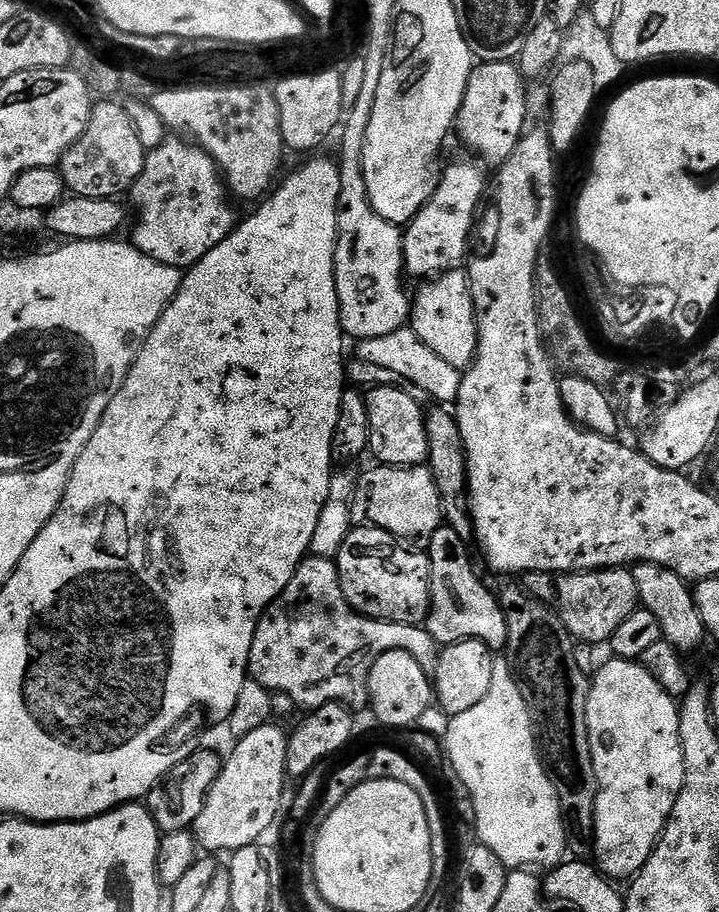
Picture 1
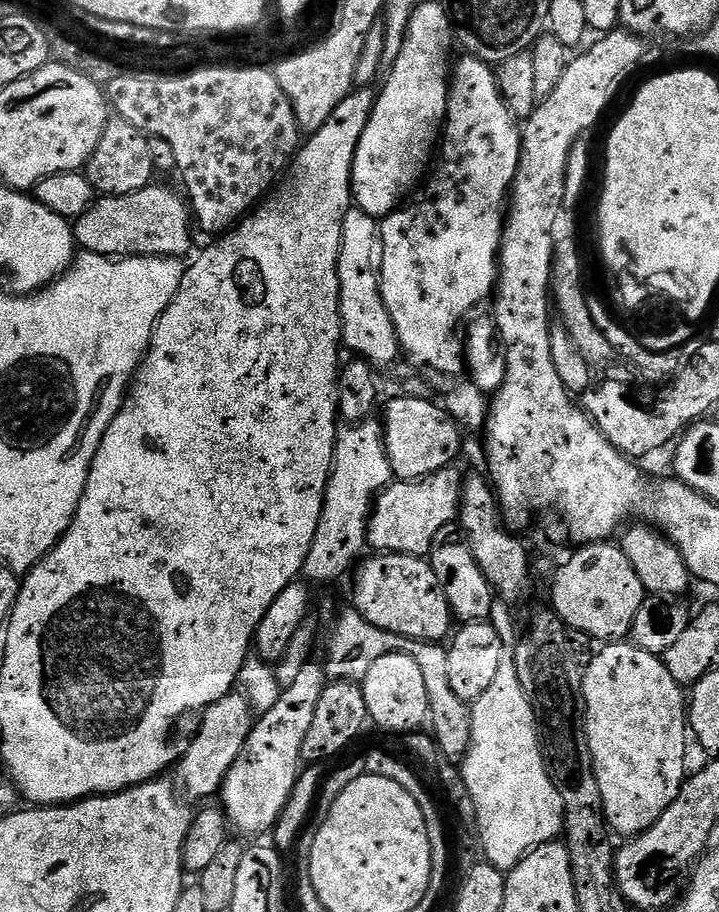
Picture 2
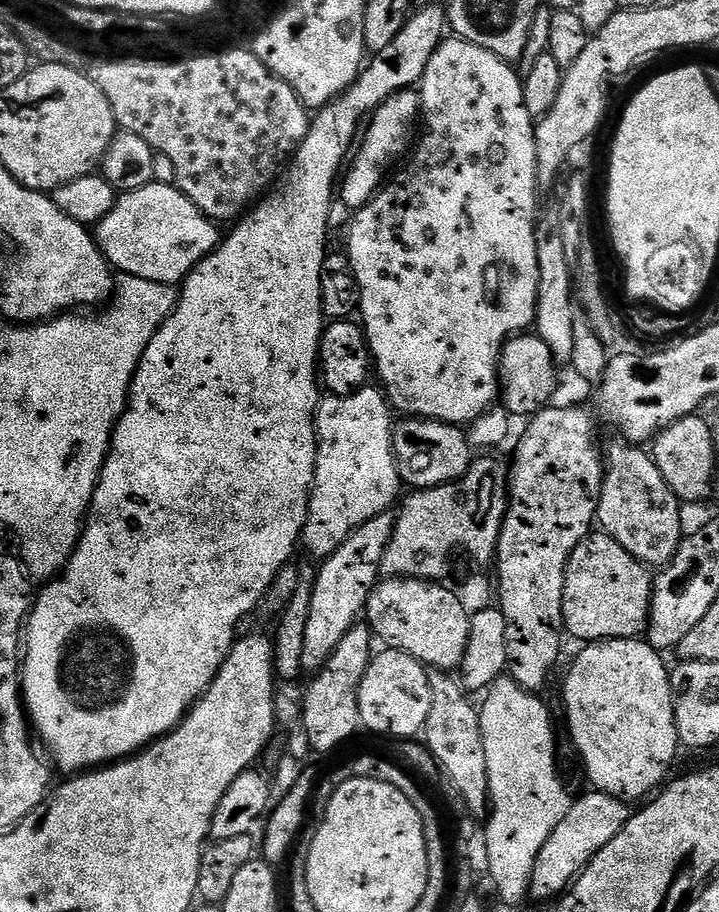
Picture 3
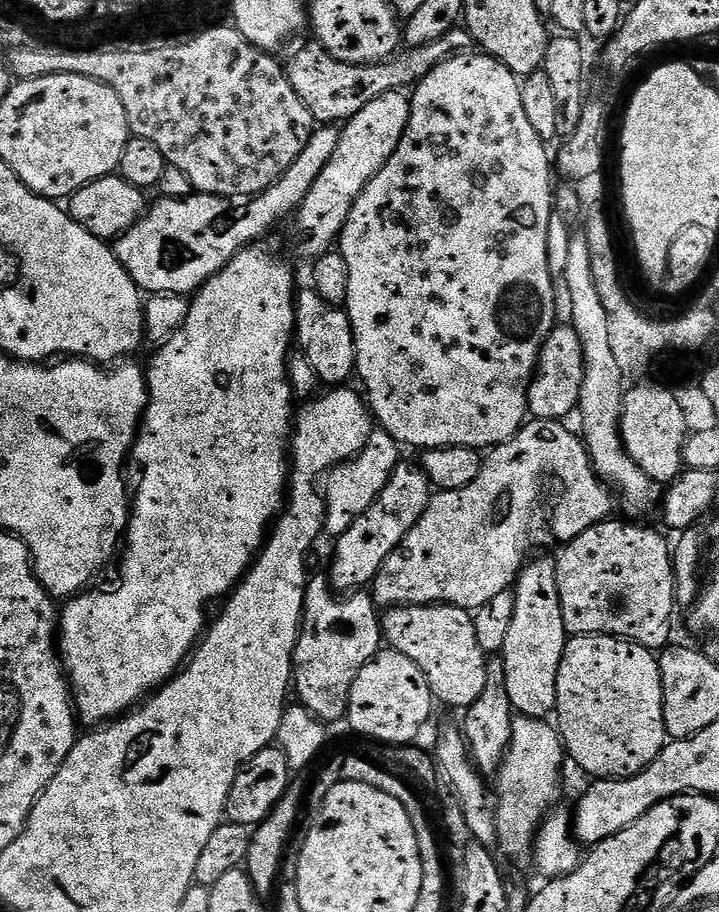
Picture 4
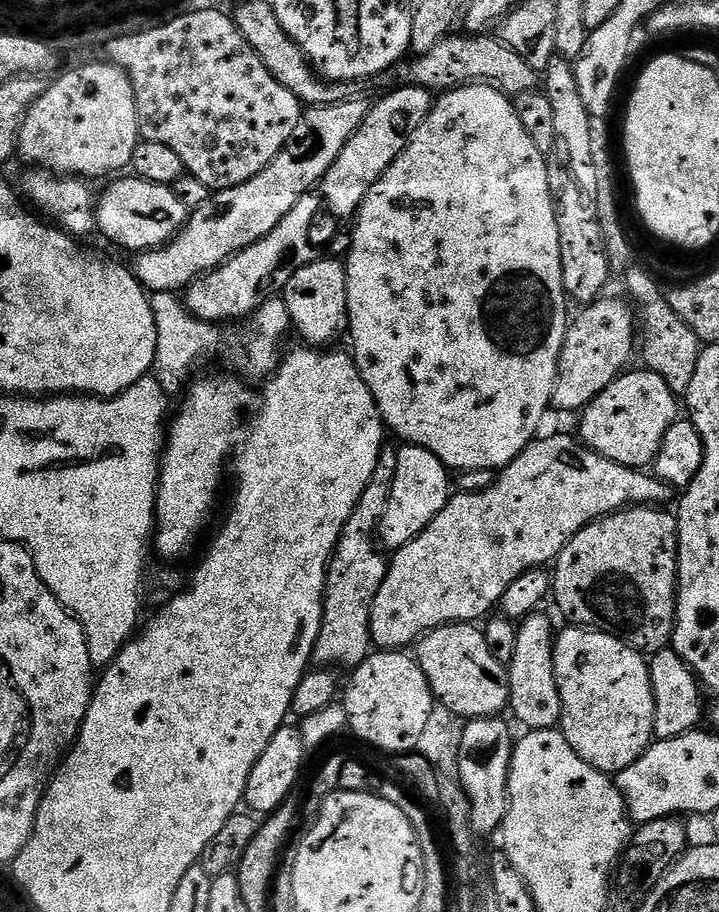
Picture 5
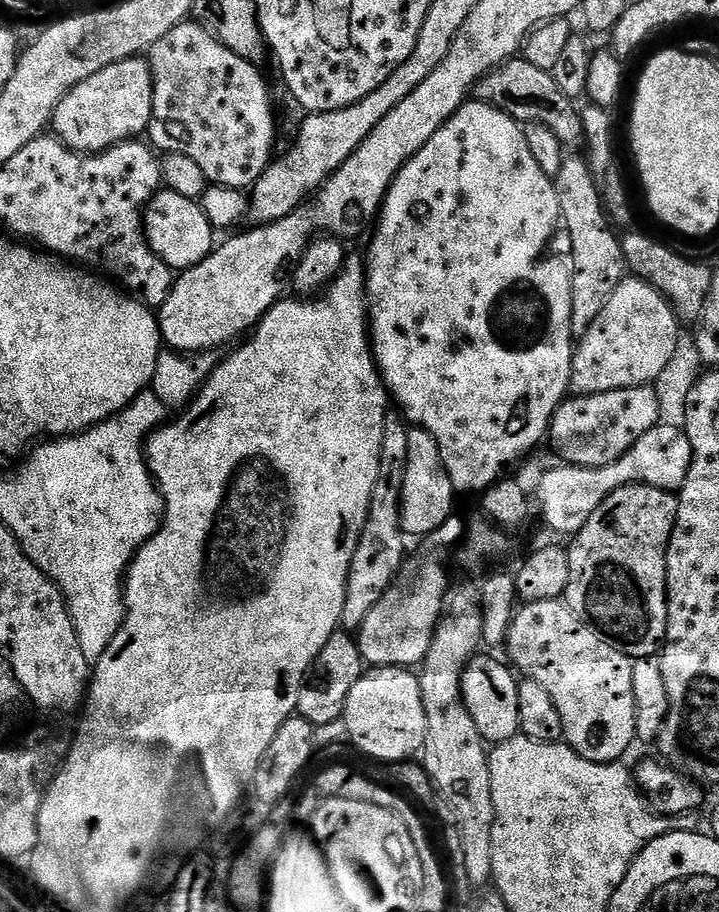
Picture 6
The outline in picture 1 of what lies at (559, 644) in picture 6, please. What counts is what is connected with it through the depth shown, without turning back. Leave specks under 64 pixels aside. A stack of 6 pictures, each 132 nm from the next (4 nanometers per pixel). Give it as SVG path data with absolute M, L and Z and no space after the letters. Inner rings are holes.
M608 658L608 661L597 670L596 676L591 677L590 687L588 689L588 701L586 702L586 726L590 734L590 754L594 762L594 774L598 782L598 794L596 795L596 830L594 833L594 852L596 848L596 860L600 863L599 871L603 873L609 881L616 880L627 881L635 877L644 867L646 862L652 856L660 836L664 833L664 827L668 824L670 814L674 810L674 802L682 790L684 781L684 755L682 754L682 738L680 737L680 709L677 701L650 674L641 664L635 660L622 660L619 658Z

